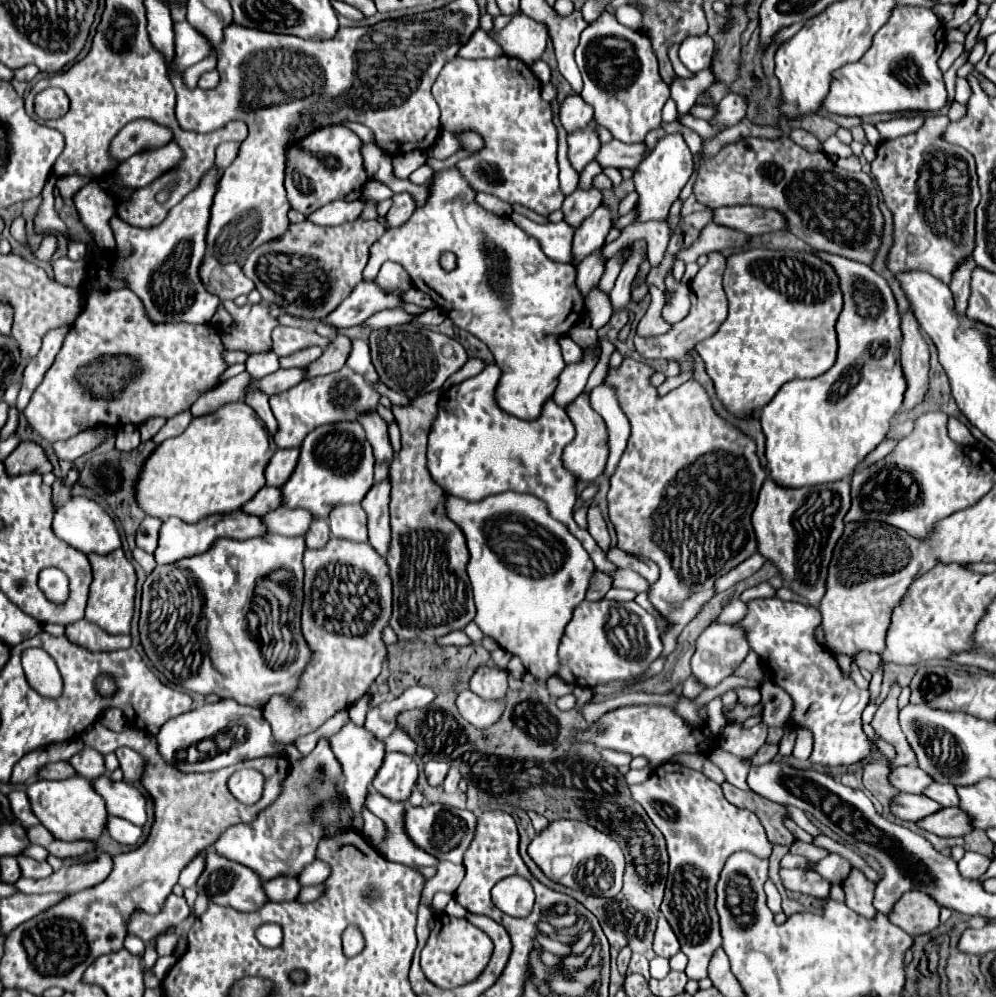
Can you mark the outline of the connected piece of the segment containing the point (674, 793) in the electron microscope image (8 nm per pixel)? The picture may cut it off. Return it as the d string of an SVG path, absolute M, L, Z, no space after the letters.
M680 763L660 765L644 783L632 785L630 793L666 839L670 867L660 911L678 935L682 951L688 957L688 979L700 981L708 977L708 963L722 945L718 913L714 909L716 881L722 865L734 851L750 851L756 857L768 859L772 845L760 819L752 811L728 803L718 783Z

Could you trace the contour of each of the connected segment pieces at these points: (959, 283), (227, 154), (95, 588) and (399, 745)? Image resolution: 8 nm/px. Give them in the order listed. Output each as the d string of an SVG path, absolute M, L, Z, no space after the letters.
M966 259L964 263L960 263L958 271L954 271L954 279L950 283L950 291L954 293L954 303L956 303L956 313L964 315L966 305L968 305L968 297L970 297L970 273L976 267L976 263L972 259Z
M222 143L216 149L216 167L218 167L218 171L224 171L234 161L234 157L238 155L238 147L240 147L240 143Z
M116 549L108 555L88 555L92 565L92 583L90 583L90 597L86 605L86 619L100 625L108 633L130 633L130 621L134 615L134 595L136 595L136 571L130 561L126 561L124 551Z
M396 727L396 731L384 743L386 743L386 751L400 751L400 753L408 753L408 755L414 755L414 751L416 751L416 743L412 743L408 739L408 735L400 731L400 727Z

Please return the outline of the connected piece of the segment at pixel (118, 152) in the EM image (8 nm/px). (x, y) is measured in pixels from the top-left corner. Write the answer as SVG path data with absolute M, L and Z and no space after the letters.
M152 119L130 121L110 143L112 159L122 163L126 157L138 153L144 147L162 147L172 139L172 131L154 123Z

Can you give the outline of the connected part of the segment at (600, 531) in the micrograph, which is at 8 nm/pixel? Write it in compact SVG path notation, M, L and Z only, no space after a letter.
M590 505L590 509L588 509L588 533L594 537L594 541L598 543L598 547L602 551L610 551L608 525L606 525L600 509L594 507L594 505Z

